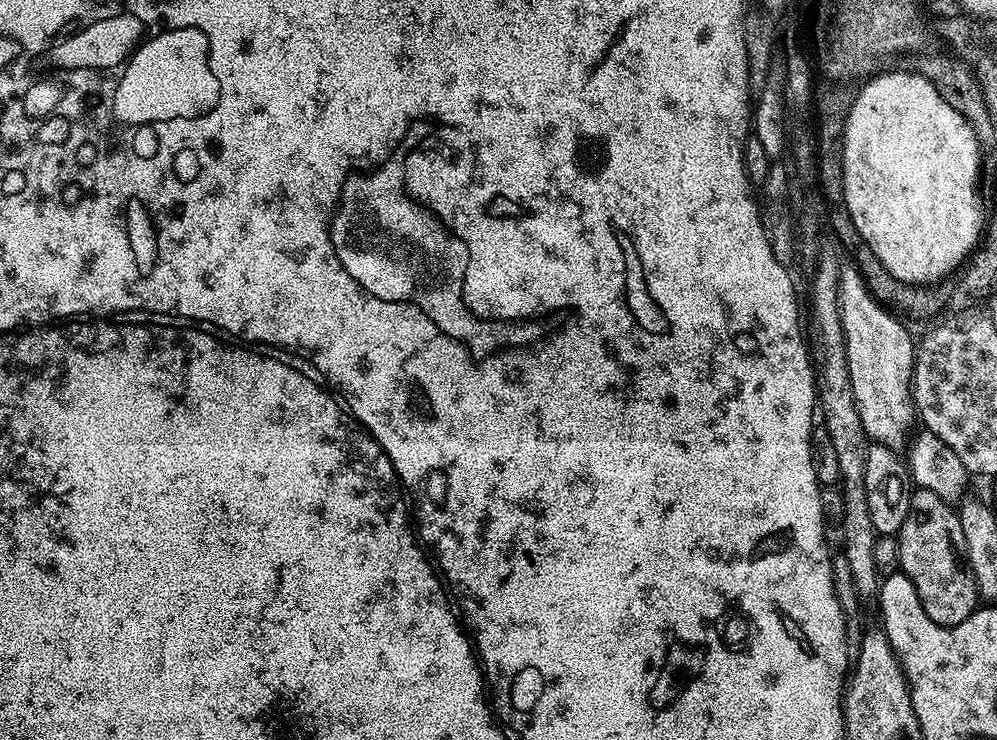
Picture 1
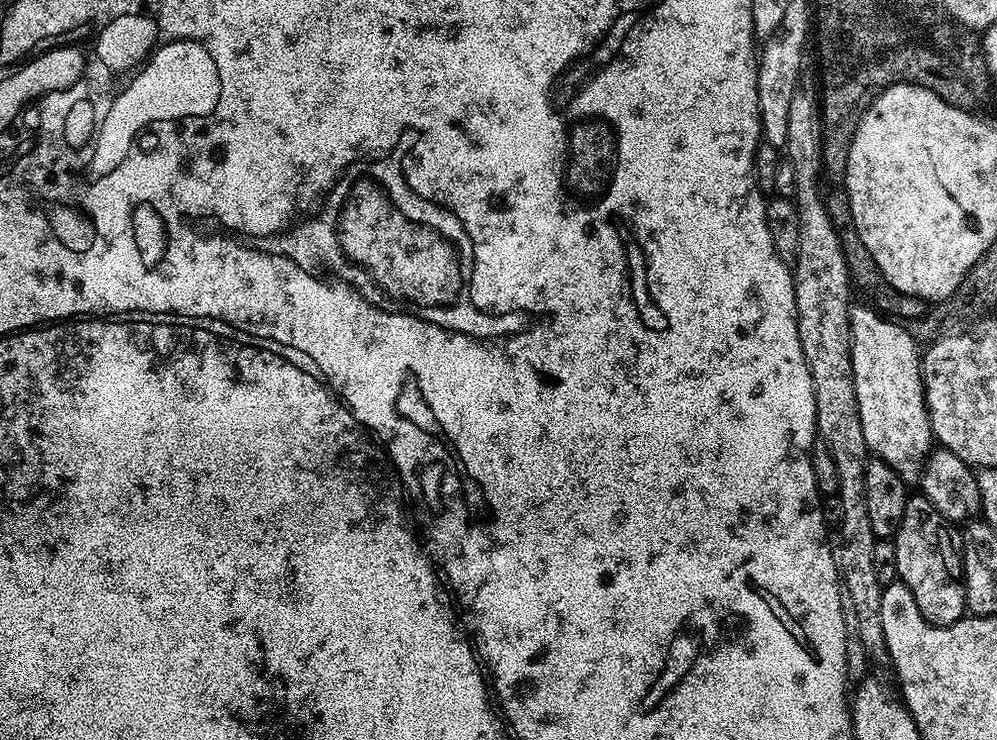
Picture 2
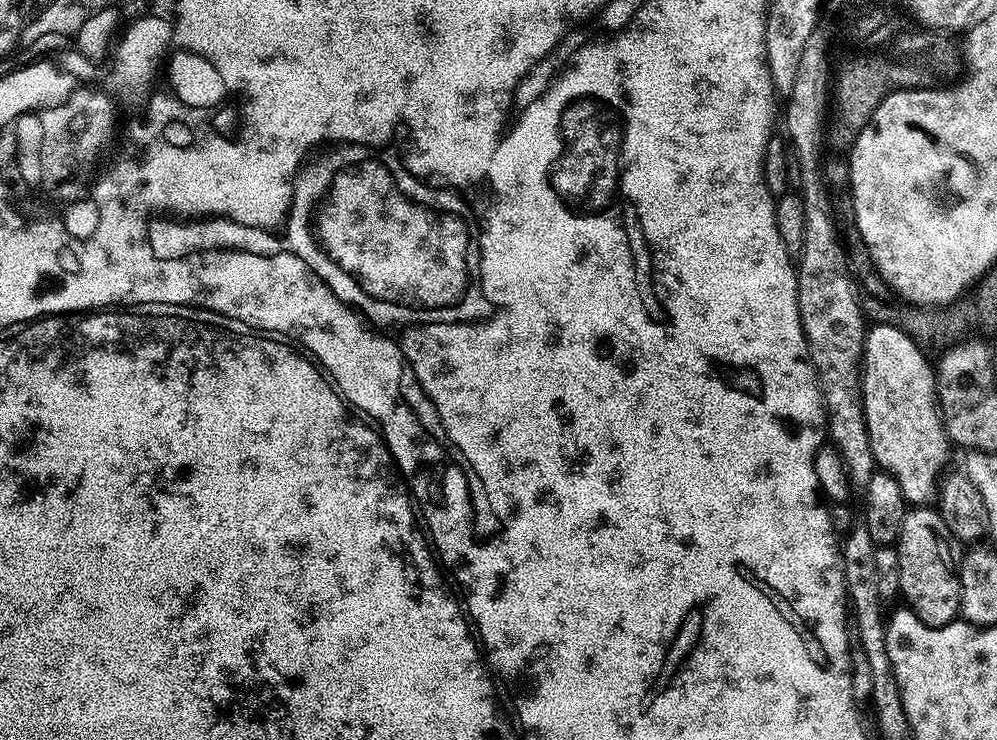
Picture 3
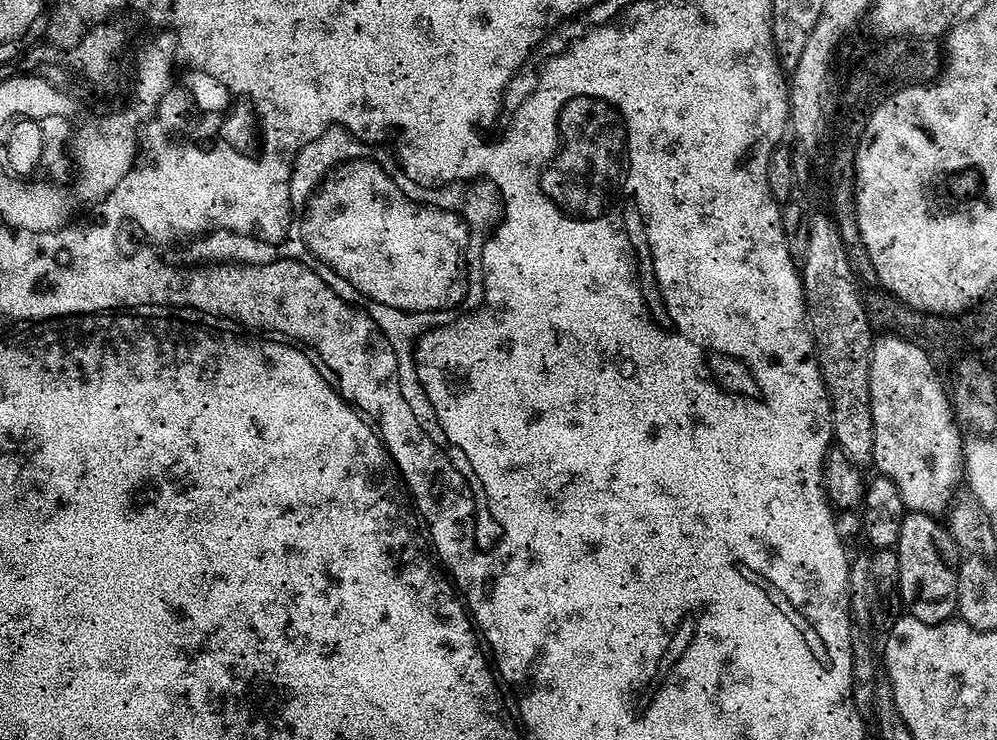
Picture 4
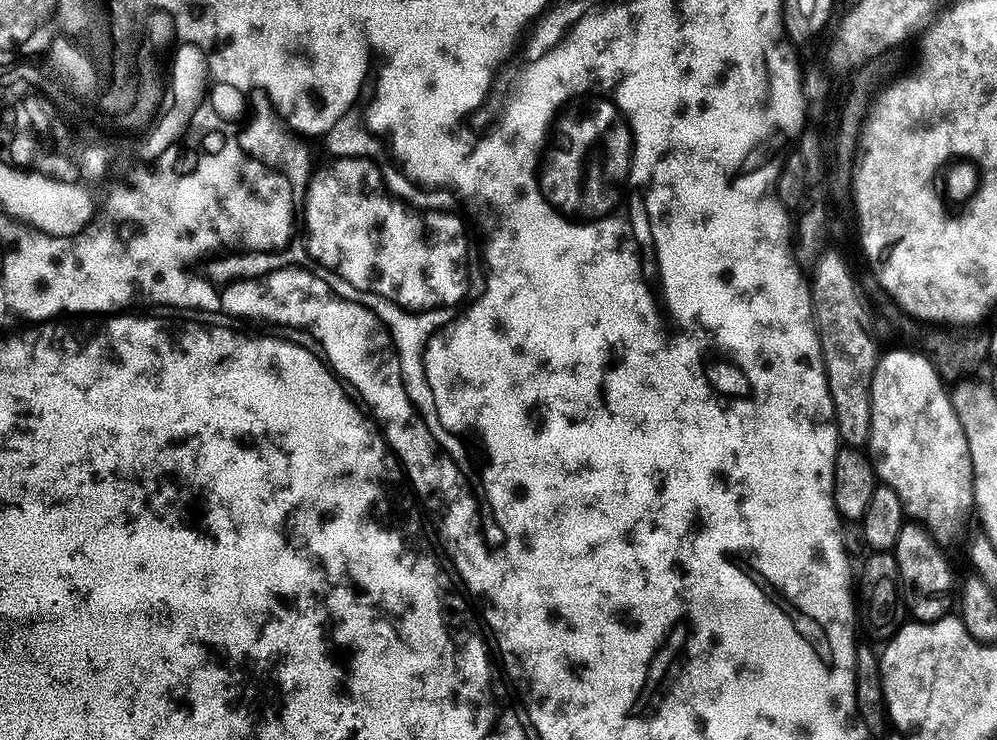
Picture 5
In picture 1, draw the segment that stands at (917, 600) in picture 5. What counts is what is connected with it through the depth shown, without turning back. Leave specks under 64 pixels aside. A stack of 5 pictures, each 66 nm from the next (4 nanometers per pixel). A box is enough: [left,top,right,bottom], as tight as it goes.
[898,488,978,628]

